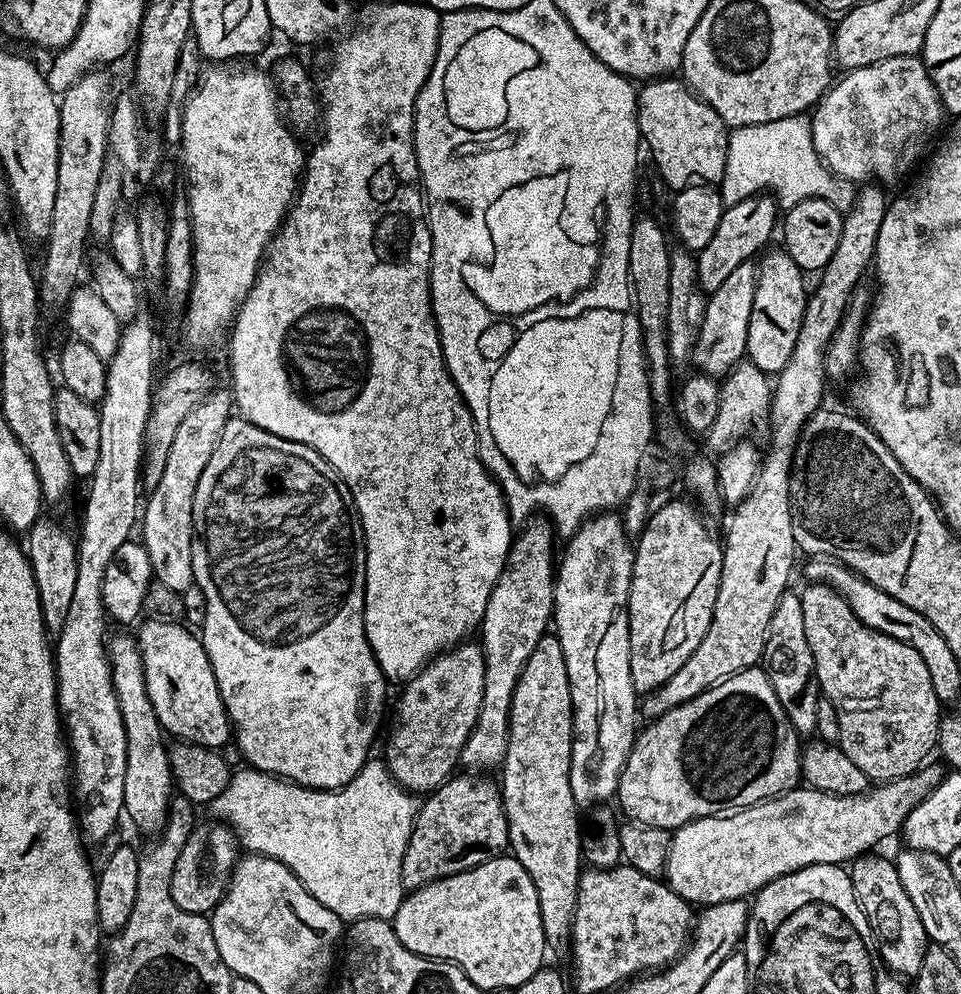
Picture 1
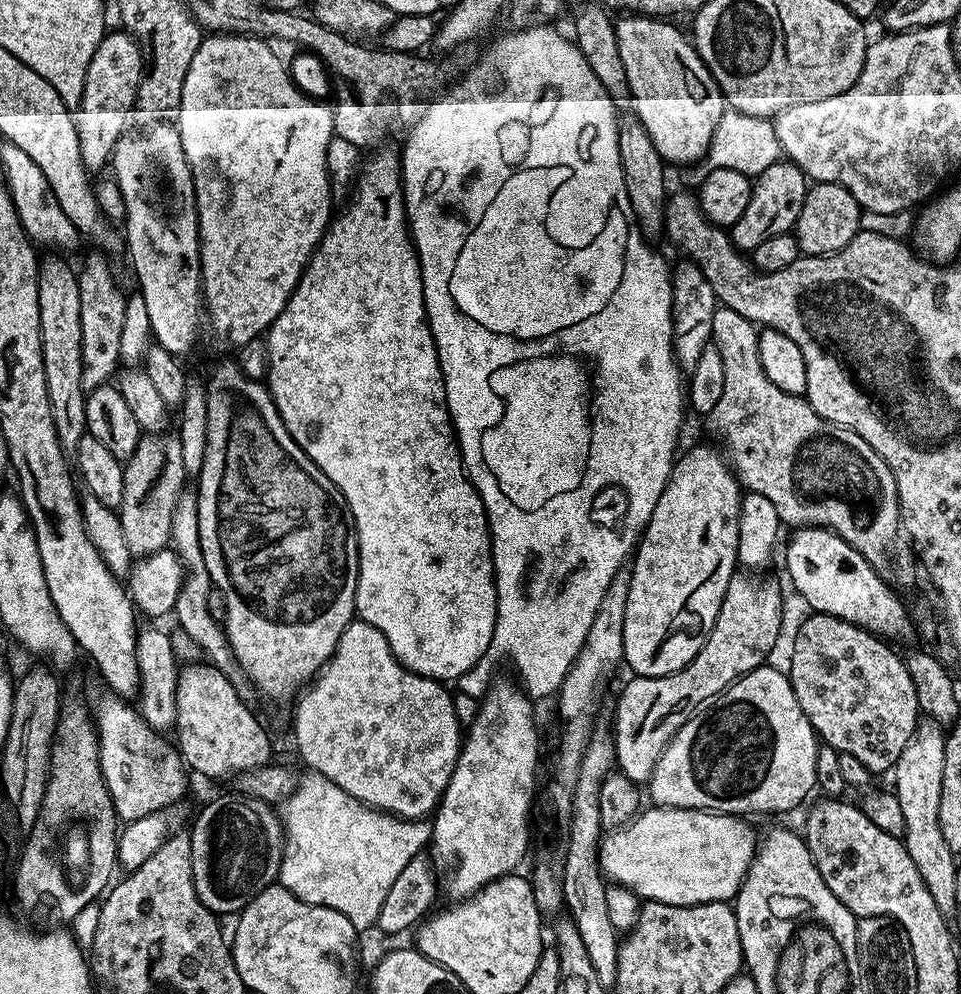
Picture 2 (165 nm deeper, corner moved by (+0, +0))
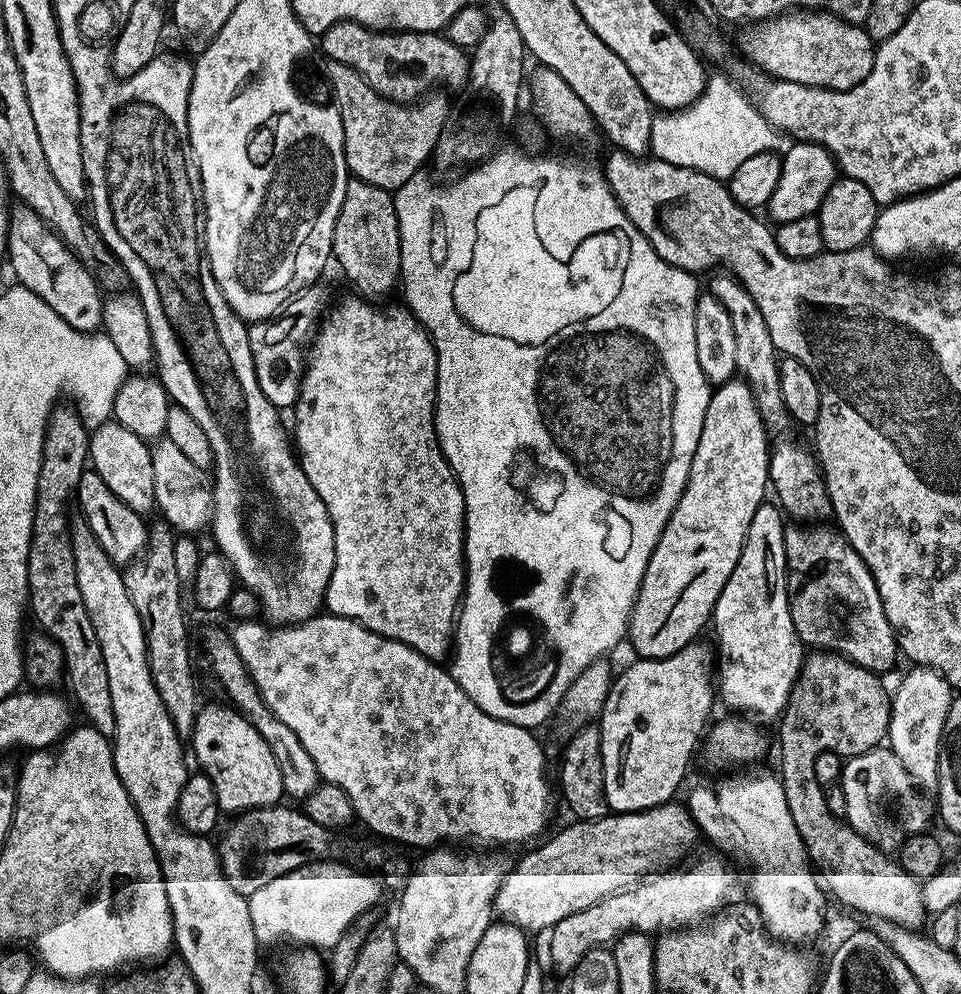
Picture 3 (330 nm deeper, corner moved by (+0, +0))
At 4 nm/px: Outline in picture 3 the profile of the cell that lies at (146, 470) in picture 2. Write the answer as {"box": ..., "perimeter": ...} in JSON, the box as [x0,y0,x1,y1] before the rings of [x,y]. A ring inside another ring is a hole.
{"box":[123,523,196,738],"perimeter":[[[167,523],[152,524],[148,534],[148,546],[123,569],[126,594],[142,618],[142,630],[148,647],[148,665],[166,706],[166,714],[174,722],[174,730],[182,738],[191,737],[196,725],[196,682],[192,678],[192,658],[188,654],[188,620],[184,617],[184,600],[180,597],[182,585],[177,567],[174,566],[176,536]]]}

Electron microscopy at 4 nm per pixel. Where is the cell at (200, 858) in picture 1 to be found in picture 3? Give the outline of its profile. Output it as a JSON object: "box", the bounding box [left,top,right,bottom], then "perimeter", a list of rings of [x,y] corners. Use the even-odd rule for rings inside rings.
{"box":[218,803,410,897],"perimeter":[[[283,803],[274,804],[271,808],[251,808],[249,812],[241,812],[235,817],[236,820],[224,832],[224,837],[218,840],[218,851],[220,853],[220,865],[226,874],[226,878],[230,882],[230,886],[234,886],[234,890],[238,890],[238,894],[249,897],[254,894],[254,890],[262,890],[262,886],[266,886],[269,882],[274,882],[274,878],[282,878],[282,874],[290,874],[294,870],[298,870],[304,864],[319,862],[321,860],[331,860],[333,858],[344,857],[347,863],[352,866],[359,866],[361,869],[367,870],[372,874],[382,875],[382,884],[385,889],[399,889],[403,885],[406,877],[410,872],[410,864],[396,857],[397,849],[389,846],[383,839],[368,838],[372,840],[335,840],[333,829],[318,826],[318,822],[314,822],[299,807],[284,808]]]}

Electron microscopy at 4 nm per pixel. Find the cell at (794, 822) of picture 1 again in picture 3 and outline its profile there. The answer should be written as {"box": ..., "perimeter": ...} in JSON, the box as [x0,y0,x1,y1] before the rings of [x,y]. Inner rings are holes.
{"box":[495,802,698,933],"perimeter":[[[669,802],[641,812],[609,814],[601,820],[576,820],[566,825],[561,832],[554,833],[541,848],[526,853],[521,858],[520,865],[505,875],[496,895],[495,915],[503,923],[524,929],[525,933],[543,933],[562,922],[562,918],[578,914],[578,910],[586,910],[586,906],[594,906],[594,902],[624,891],[641,878],[665,866],[683,861],[680,859],[695,846],[696,840],[698,841],[698,829],[687,807],[683,803],[676,803]]]}

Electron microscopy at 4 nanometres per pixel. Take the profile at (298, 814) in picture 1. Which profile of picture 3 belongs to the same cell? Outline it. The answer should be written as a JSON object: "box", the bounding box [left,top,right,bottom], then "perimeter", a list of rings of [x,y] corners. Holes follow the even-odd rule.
{"box":[248,859,382,950],"perimeter":[[[335,859],[321,860],[304,864],[290,874],[282,874],[282,878],[274,878],[274,882],[262,886],[262,890],[254,890],[254,894],[248,897],[250,922],[254,922],[256,941],[262,946],[289,940],[289,945],[292,946],[331,950],[342,938],[342,934],[359,921],[356,919],[379,902],[380,892],[382,893],[382,884],[375,875]]]}

